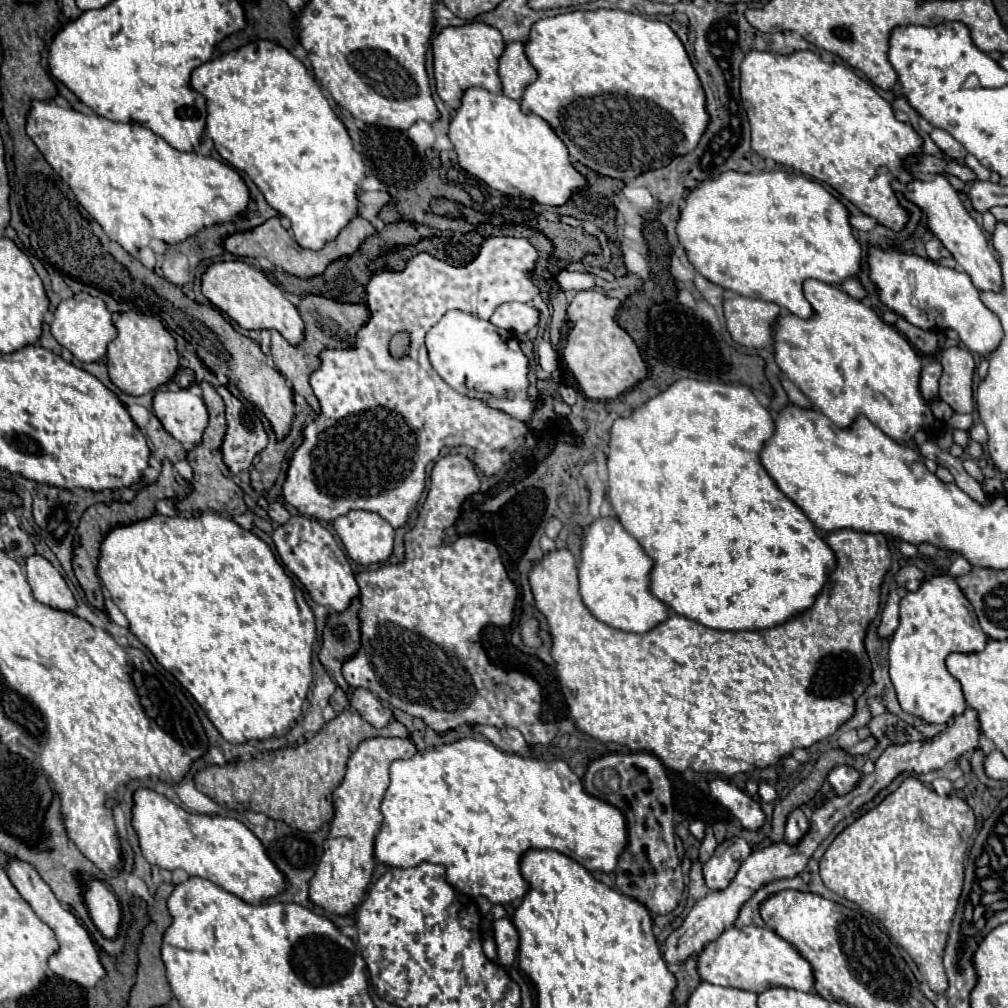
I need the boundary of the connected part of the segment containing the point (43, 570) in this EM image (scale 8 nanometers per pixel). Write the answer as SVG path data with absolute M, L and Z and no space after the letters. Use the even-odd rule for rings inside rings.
M33 554L25 560L25 574L27 582L33 590L33 596L57 610L75 610L75 598L65 584L63 576L57 572L57 568L43 556Z

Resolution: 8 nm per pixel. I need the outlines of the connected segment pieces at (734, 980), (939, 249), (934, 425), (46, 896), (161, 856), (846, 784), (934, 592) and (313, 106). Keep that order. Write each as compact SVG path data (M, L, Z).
M743 926L725 930L719 940L709 942L697 958L697 972L703 982L731 986L749 992L763 992L769 986L785 986L801 992L813 990L813 972L809 962L781 936L765 926Z
M931 238L925 248L927 248L927 256L929 256L931 260L941 260L941 258L947 258L947 256L949 256L949 254L945 252L943 244L941 244L937 238Z
M805 280L803 294L813 308L813 316L803 320L795 318L793 314L781 314L771 326L771 336L777 366L791 382L795 382L795 386L811 400L817 410L821 410L839 428L851 426L853 420L863 414L899 444L911 442L913 434L921 428L927 428L927 432L941 428L941 424L933 418L929 404L919 394L921 356L907 342L907 338L877 318L871 308L833 284L825 284L821 280Z
M5 856L5 872L9 876L9 880L13 882L13 886L17 888L17 892L31 904L33 912L53 930L57 942L59 942L59 950L55 954L49 956L49 968L65 978L65 980L71 980L71 982L77 982L79 986L83 988L93 988L101 976L105 976L105 970L99 962L99 956L97 956L97 950L87 934L87 930L83 930L83 926L79 924L79 920L75 918L75 914L71 914L67 908L63 908L59 904L59 900L55 898L53 890L43 882L43 878L39 876L39 872L35 870L35 866L15 858L15 856Z
M137 788L133 792L131 826L135 828L141 852L151 866L165 870L181 868L189 876L207 878L249 904L261 904L283 890L283 874L279 874L275 864L267 858L263 844L235 818L193 814L155 790Z
M837 766L827 776L829 784L835 788L837 794L851 792L855 788L855 782L859 782L859 778L861 778L861 772L851 766Z
M941 570L927 574L919 590L907 592L901 600L901 620L889 648L889 674L901 708L933 724L945 724L953 714L963 714L967 706L961 684L945 668L945 656L951 652L979 652L985 644L987 636L957 578Z
M259 40L257 42L249 42L245 46L241 46L239 50L231 50L227 54L221 54L209 62L203 62L201 66L197 66L193 72L191 72L191 88L195 92L199 92L205 102L207 102L207 120L205 120L205 136L213 140L213 146L215 150L221 154L223 160L227 160L233 168L245 172L255 184L257 188L261 190L261 194L265 196L267 204L271 208L275 208L279 214L283 214L285 218L289 218L291 222L291 232L293 232L293 238L299 246L303 248L309 248L309 250L321 250L325 242L329 242L331 238L335 238L335 234L339 234L339 230L343 226L347 226L347 222L357 214L357 194L359 194L359 182L365 178L365 168L363 168L363 160L361 160L361 154L357 154L353 150L353 144L351 144L351 138L343 126L343 122L335 116L335 112L331 110L327 98L323 96L319 84L315 82L315 78L309 74L309 70L293 56L289 54L283 46L275 44L275 42L269 42L269 40Z

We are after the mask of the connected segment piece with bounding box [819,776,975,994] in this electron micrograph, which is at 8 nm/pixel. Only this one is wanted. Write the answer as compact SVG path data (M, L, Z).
M907 776L901 786L893 794L889 794L879 806L865 812L851 826L847 826L829 844L819 862L823 884L835 894L859 904L863 910L881 920L883 926L889 930L891 940L909 952L921 976L937 994L945 994L947 990L943 950L963 888L963 862L973 830L975 814L963 798L939 796L915 776Z

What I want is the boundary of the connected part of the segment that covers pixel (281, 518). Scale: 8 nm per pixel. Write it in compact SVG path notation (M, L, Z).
M280 500L270 501L266 511L273 524L278 526L285 524L291 517Z

